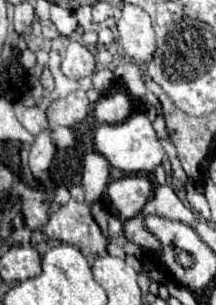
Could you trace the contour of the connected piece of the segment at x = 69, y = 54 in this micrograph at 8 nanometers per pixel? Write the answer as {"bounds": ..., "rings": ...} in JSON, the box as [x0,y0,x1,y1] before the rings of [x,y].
{"bounds":[62,41,94,79],"rings":[[[72,41],[62,59],[62,73],[70,79],[82,79],[94,73],[94,55],[86,45]]]}

